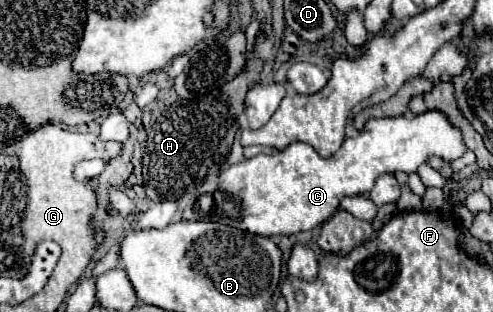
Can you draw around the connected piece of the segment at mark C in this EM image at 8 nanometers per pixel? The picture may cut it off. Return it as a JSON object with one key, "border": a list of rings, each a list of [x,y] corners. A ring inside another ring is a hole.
{"border":[[[427,111],[419,115],[399,115],[399,117],[383,117],[383,119],[369,119],[363,131],[357,137],[347,137],[335,155],[321,157],[311,145],[307,143],[291,143],[285,149],[273,155],[255,155],[253,159],[245,159],[243,163],[231,165],[217,177],[217,187],[211,191],[211,185],[201,185],[195,193],[195,203],[189,203],[183,219],[189,221],[219,221],[241,231],[249,231],[255,235],[289,235],[297,231],[307,231],[323,221],[327,221],[339,207],[341,199],[347,195],[361,195],[373,189],[373,183],[383,173],[405,171],[413,173],[419,165],[423,165],[429,157],[441,157],[445,161],[455,161],[467,153],[463,143],[463,135],[459,127],[451,125],[443,111]]]}

